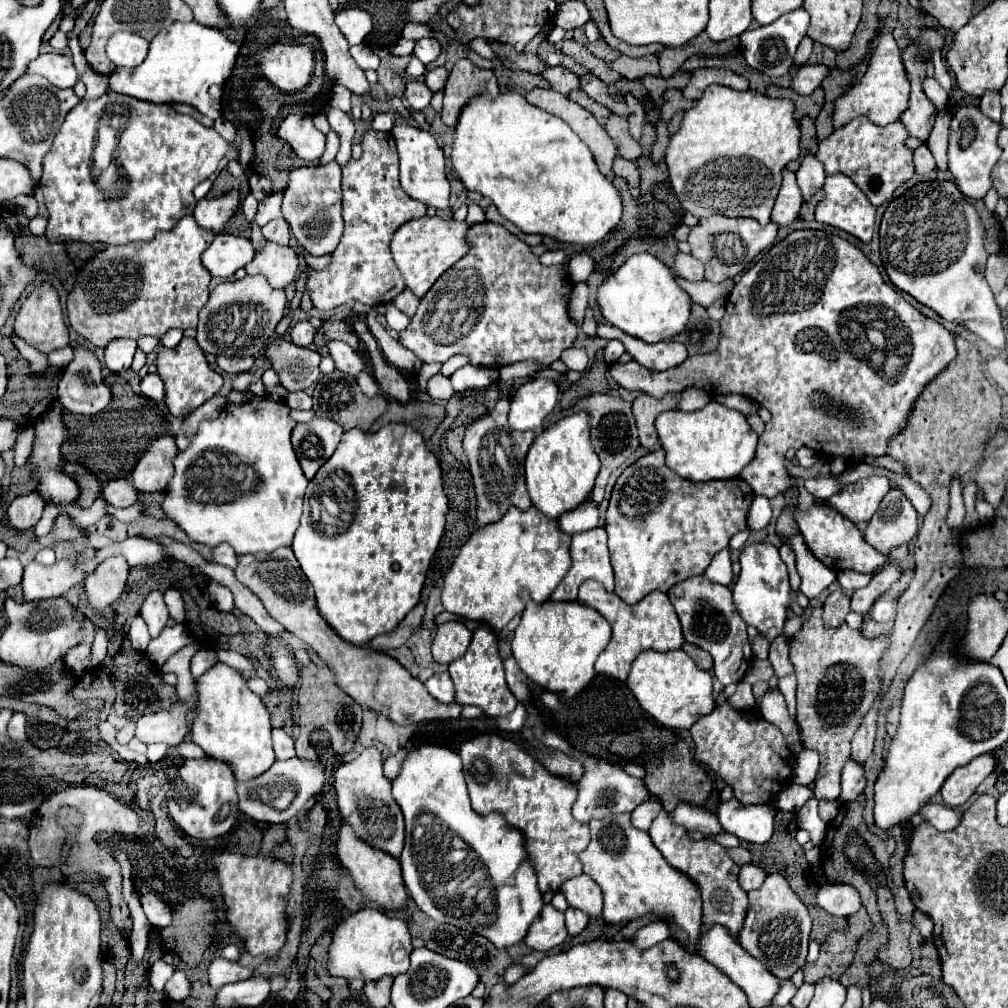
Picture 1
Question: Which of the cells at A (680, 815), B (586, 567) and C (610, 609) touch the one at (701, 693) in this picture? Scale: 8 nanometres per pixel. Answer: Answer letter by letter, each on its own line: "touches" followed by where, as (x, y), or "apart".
A: apart
B: apart
C: touches (649, 649)

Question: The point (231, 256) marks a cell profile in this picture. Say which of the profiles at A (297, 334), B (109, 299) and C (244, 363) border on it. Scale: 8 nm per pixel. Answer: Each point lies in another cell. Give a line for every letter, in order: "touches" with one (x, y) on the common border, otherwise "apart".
A: apart
B: touches (201, 259)
C: apart

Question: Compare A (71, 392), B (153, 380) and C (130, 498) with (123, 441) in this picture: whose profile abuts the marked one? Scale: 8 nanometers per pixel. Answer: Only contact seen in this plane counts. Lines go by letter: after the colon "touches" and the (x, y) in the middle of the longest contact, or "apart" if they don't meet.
A: touches (98, 412)
B: touches (150, 398)
C: touches (116, 478)

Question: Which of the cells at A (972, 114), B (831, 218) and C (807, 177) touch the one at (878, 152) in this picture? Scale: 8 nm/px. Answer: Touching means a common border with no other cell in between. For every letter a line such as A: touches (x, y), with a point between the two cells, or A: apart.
A: apart
B: touches (856, 185)
C: touches (822, 163)

